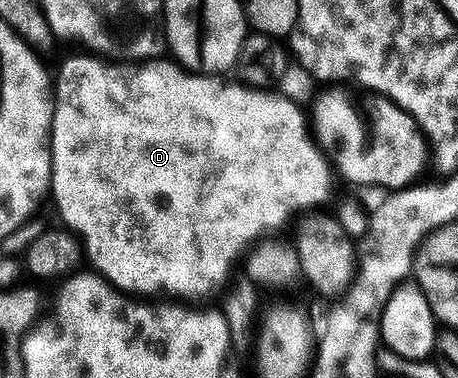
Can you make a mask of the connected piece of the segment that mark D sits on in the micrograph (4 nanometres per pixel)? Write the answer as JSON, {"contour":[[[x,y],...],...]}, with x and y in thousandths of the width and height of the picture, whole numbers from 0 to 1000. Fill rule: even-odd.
{"contour":[[[179,143],[181,148],[155,148],[129,180],[129,204],[122,198],[116,212],[116,262],[120,270],[120,299],[111,325],[111,495],[107,500],[109,526],[120,526],[120,550],[129,558],[129,571],[140,582],[135,590],[162,622],[177,630],[177,653],[186,669],[186,688],[214,728],[229,738],[264,772],[279,778],[301,778],[312,788],[330,788],[336,772],[367,772],[373,788],[417,788],[408,783],[452,783],[459,772],[476,775],[507,728],[504,704],[513,685],[528,680],[583,614],[590,603],[609,603],[635,569],[642,574],[659,556],[688,556],[723,519],[723,466],[727,447],[712,413],[705,410],[705,394],[688,378],[681,352],[675,347],[675,317],[666,304],[664,288],[651,272],[631,259],[611,251],[600,238],[576,238],[570,233],[550,233],[528,217],[502,222],[496,206],[478,196],[428,196],[400,177],[397,169],[373,153],[341,153],[336,159],[314,159],[310,164],[236,164],[205,143]]]}

